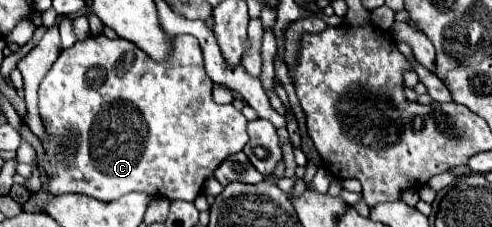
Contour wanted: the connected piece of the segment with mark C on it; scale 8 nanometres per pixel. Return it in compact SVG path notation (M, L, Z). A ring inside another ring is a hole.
M91 35L85 41L77 41L67 51L61 51L61 55L57 57L57 61L53 63L53 67L49 69L49 73L45 75L45 79L39 85L39 115L41 115L41 121L47 129L47 139L43 141L47 157L45 157L43 167L47 169L47 175L51 177L51 181L49 181L51 193L55 193L55 195L81 193L81 195L89 195L93 199L109 203L109 201L115 201L115 199L119 199L119 197L123 197L131 191L143 191L143 193L167 197L167 199L195 201L195 197L202 192L207 177L213 175L215 167L219 167L219 163L223 163L223 159L227 159L229 155L243 151L245 143L249 141L247 119L233 105L217 105L213 101L213 95L211 95L213 83L203 69L203 53L201 53L197 39L191 37L191 35L179 35L179 37L173 39L171 45L173 45L171 53L161 63L153 61L145 51L141 51L131 41L121 39L121 37L109 39L105 35Z

